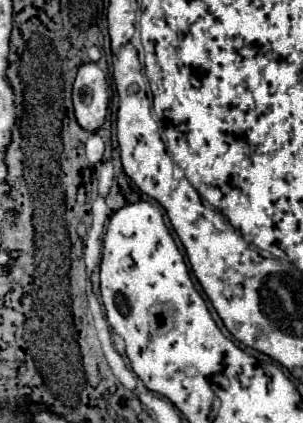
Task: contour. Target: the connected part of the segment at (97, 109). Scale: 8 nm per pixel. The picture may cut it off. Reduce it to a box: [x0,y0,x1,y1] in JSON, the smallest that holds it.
[73,62,110,132]

